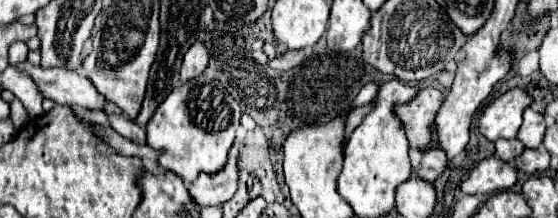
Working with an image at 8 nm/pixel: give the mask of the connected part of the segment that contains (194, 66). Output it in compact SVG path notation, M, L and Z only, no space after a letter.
M195 41L195 43L189 47L189 51L185 53L185 57L183 57L181 71L179 71L181 83L187 83L187 81L199 77L199 75L205 71L207 61L209 61L209 51L207 51L207 47L205 47L201 41Z

